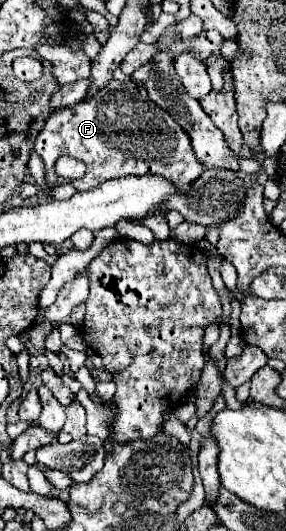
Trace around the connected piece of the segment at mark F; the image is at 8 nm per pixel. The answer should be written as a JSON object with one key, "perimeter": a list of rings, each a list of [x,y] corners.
{"perimeter":[[[111,80],[107,88],[99,90],[89,100],[51,114],[37,136],[35,152],[45,162],[45,180],[49,186],[65,182],[53,172],[59,156],[67,154],[85,162],[85,176],[79,180],[67,180],[77,192],[87,192],[107,180],[129,174],[163,176],[165,180],[171,180],[179,192],[185,192],[203,174],[203,164],[195,158],[185,130],[163,108],[153,104],[143,86],[135,82]]]}

